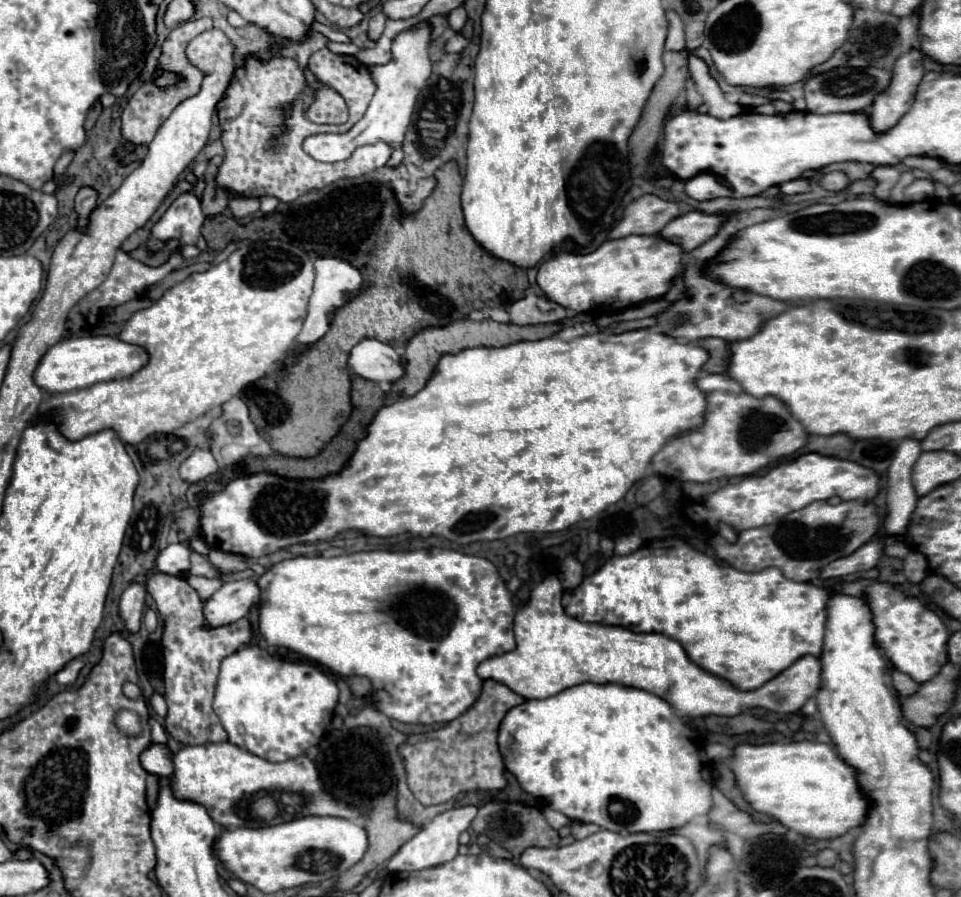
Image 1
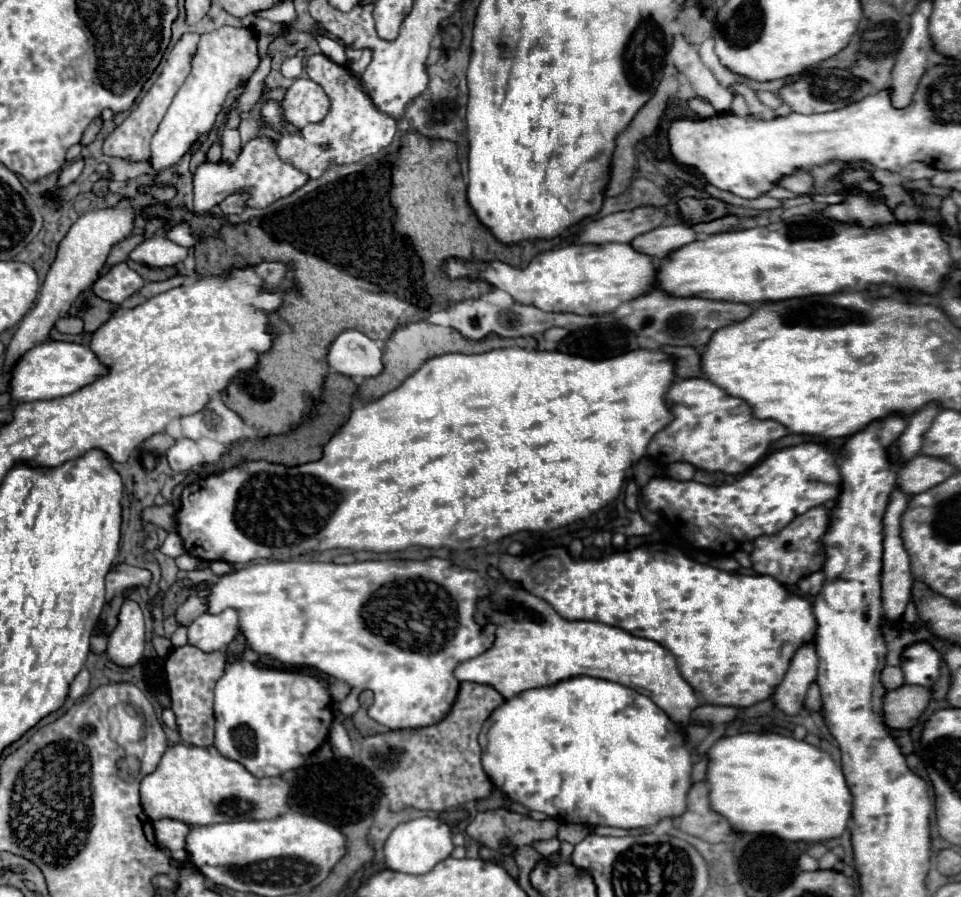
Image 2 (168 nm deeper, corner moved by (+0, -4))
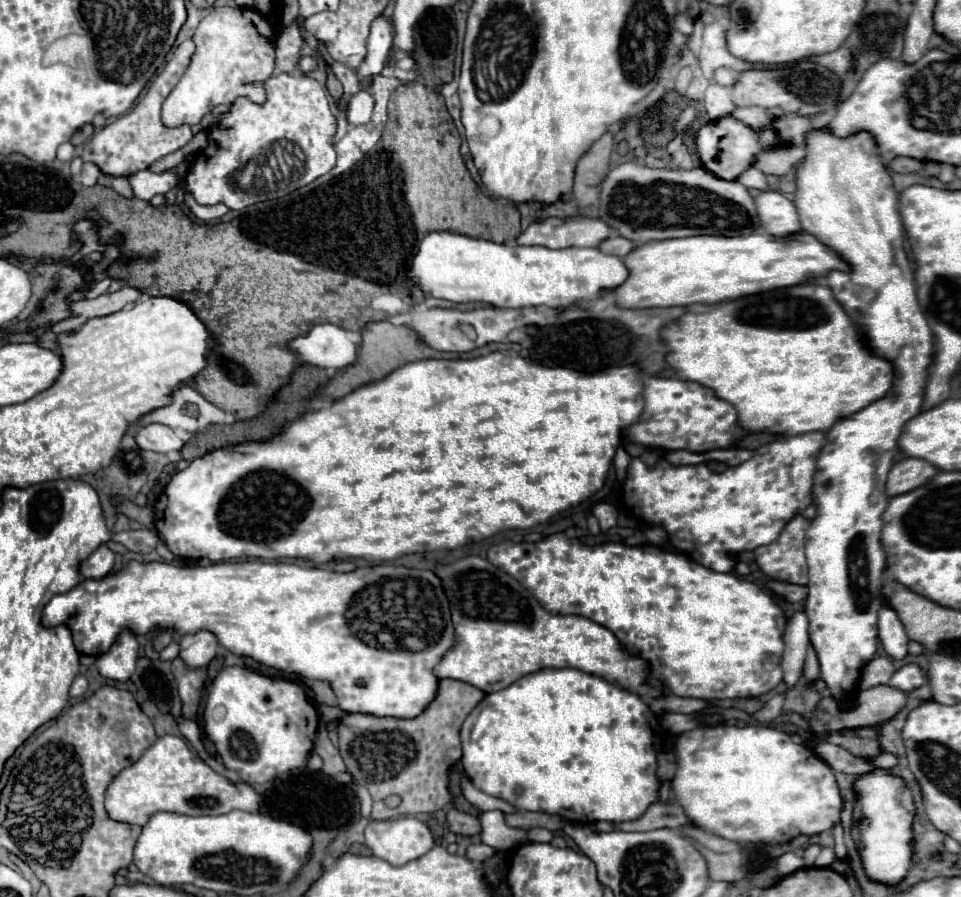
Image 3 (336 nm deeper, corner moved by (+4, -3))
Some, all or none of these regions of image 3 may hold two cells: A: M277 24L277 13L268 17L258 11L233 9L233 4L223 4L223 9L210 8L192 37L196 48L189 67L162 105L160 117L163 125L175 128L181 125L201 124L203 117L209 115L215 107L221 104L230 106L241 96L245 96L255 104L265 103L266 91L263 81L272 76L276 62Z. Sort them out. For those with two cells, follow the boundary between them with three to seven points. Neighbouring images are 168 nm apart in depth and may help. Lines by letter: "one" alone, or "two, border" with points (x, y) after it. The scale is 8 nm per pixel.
A: one

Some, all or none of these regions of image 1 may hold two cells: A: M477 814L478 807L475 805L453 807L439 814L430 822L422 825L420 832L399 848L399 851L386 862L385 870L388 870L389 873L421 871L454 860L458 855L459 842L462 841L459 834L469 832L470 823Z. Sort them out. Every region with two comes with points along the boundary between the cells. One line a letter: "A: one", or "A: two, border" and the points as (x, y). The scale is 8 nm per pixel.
A: one

